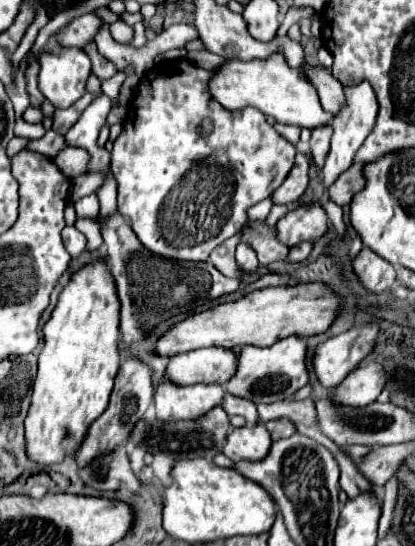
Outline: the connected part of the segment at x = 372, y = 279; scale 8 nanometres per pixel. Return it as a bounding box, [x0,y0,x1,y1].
[353,247,395,293]

